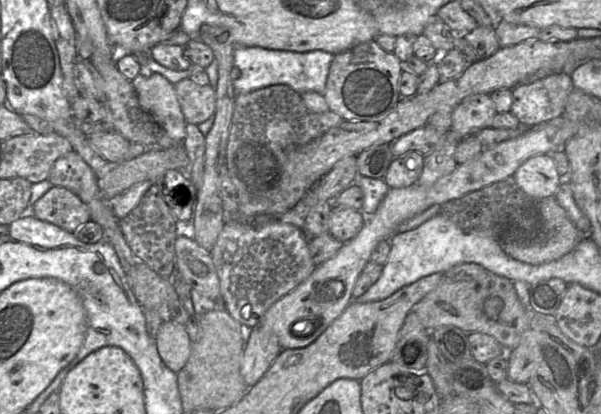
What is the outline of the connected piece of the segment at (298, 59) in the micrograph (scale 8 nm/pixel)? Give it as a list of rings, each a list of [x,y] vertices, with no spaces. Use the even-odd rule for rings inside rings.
[[[236,46],[234,66],[240,70],[240,77],[234,81],[236,96],[273,85],[287,85],[300,94],[313,91],[324,94],[334,54],[315,50],[294,52],[271,50],[262,47]]]

